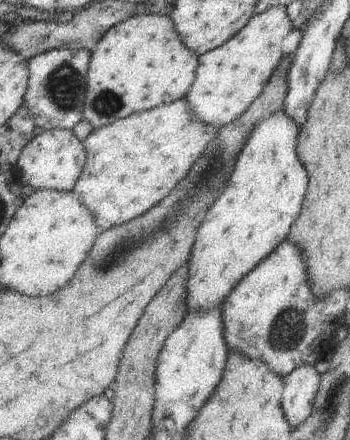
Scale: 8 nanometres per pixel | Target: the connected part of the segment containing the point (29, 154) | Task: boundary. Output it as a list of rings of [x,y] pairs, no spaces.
[[[55,128],[44,130],[25,146],[17,168],[23,181],[36,190],[57,190],[72,192],[84,174],[88,164],[88,150],[72,130]]]

